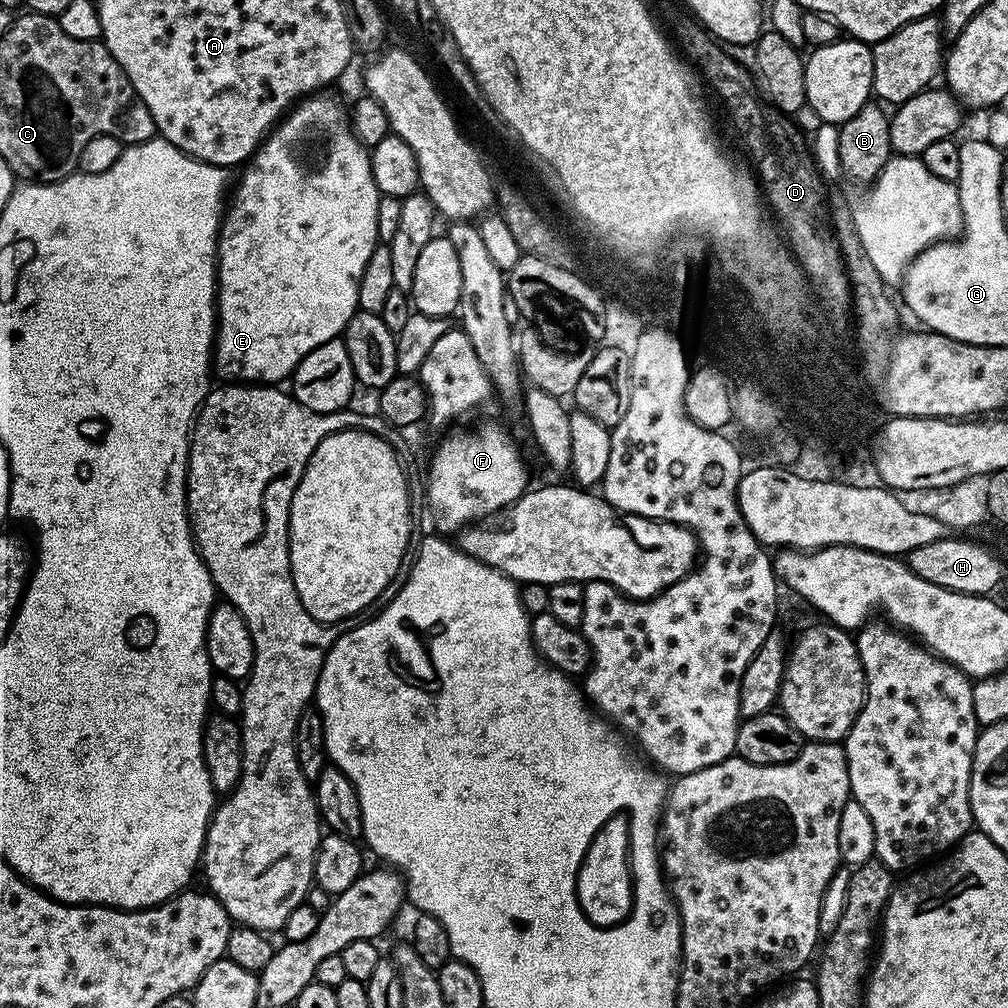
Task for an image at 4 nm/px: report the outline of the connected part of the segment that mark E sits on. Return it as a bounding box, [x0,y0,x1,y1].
[214,94,382,385]

